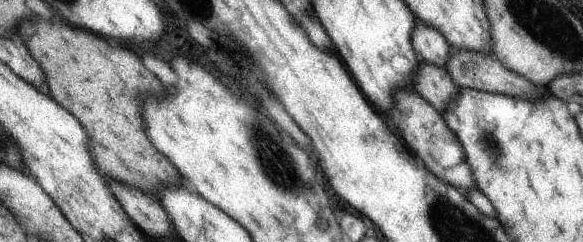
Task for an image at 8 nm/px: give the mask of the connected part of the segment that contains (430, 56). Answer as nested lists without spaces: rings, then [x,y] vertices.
[[[416,19],[416,27],[414,27],[412,33],[412,42],[413,48],[420,55],[420,59],[445,67],[451,45],[443,33],[434,29],[431,25]]]

